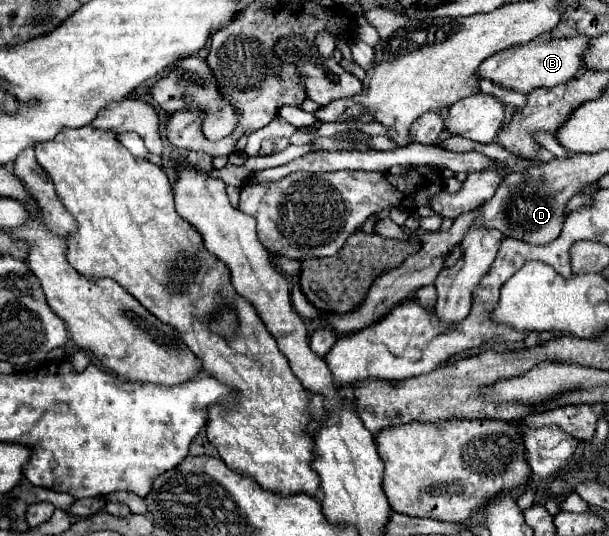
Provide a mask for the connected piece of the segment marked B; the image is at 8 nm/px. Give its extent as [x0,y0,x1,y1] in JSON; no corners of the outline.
[478,36,590,94]

